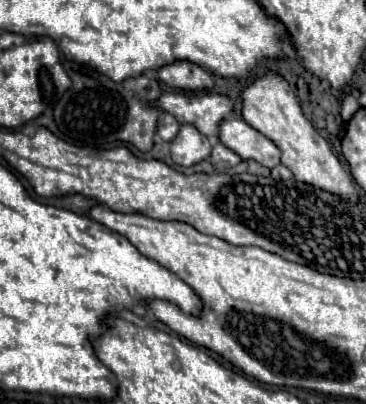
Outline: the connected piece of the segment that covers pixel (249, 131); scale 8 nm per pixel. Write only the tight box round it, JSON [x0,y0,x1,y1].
[218,118,280,168]

